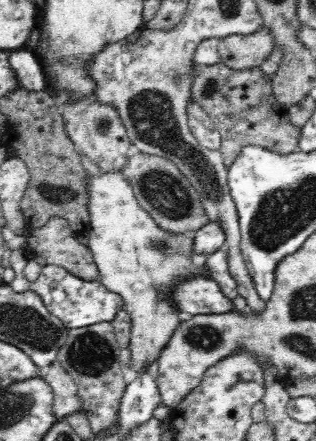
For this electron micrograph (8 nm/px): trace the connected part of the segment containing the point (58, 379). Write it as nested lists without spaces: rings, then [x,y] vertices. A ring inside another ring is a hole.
[[[59,362],[39,368],[43,372],[42,379],[49,384],[54,395],[52,409],[55,420],[62,420],[66,414],[73,415],[73,412],[82,410],[77,384]]]

